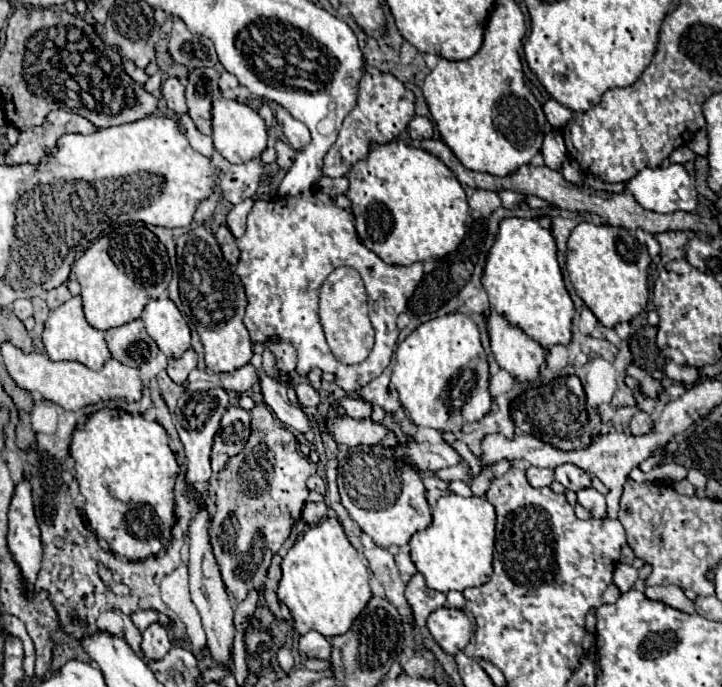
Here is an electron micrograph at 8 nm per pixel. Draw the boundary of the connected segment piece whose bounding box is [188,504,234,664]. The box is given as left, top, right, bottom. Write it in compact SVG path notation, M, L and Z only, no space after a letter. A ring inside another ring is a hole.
M200 504L196 516L190 522L190 558L188 558L188 574L190 574L190 596L194 606L198 608L202 616L202 626L208 636L208 648L210 654L216 662L228 664L230 662L230 648L232 648L232 638L234 638L234 610L228 598L228 590L222 582L218 564L212 554L212 546L208 540L208 526L210 526L210 506Z

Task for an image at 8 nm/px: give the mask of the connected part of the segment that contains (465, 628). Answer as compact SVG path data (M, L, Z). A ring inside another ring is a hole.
M438 608L428 616L428 630L440 648L448 654L464 650L472 636L472 624L468 616L458 608Z

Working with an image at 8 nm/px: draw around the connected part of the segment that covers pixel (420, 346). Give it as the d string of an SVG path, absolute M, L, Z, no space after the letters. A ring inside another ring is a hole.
M460 312L434 318L418 326L404 342L398 344L396 364L392 370L392 384L400 394L400 402L408 412L408 418L416 426L430 426L442 432L460 432L464 424L480 422L492 406L492 396L488 390L488 360L480 342L478 326Z

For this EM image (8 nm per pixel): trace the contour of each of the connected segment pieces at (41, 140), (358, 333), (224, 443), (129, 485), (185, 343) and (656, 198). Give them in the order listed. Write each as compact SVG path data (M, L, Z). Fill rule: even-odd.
M54 110L48 114L42 126L34 126L26 132L20 132L20 140L16 146L10 146L6 152L6 164L40 164L40 160L56 148L56 142L62 134L80 132L92 134L96 128L90 120L78 114L66 114L64 110Z
M336 268L320 288L320 320L326 342L342 364L362 362L374 346L374 328L368 318L368 294L360 274L354 268Z
M230 406L222 416L218 436L212 448L212 472L220 472L226 460L238 454L250 436L250 412L240 406Z
M114 410L94 412L86 424L78 426L72 436L70 454L74 458L76 480L86 500L86 520L98 540L106 542L108 548L128 560L144 560L158 554L164 542L170 540L174 518L174 480L180 474L174 452L168 446L168 434L158 422L144 420L140 414L118 414Z
M170 298L150 300L142 312L142 320L146 332L168 358L182 356L190 346L190 328Z
M672 164L668 168L644 168L626 182L626 188L642 208L652 212L696 212L698 206L694 180L680 164ZM682 188L690 190L690 198L680 196Z

